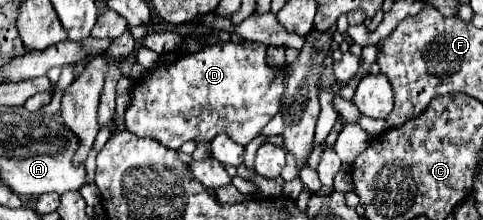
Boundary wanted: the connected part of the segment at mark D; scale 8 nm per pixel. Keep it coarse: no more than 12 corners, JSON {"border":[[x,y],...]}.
{"border":[[203,45],[133,85],[125,125],[169,149],[247,145],[279,111],[263,45]]}

